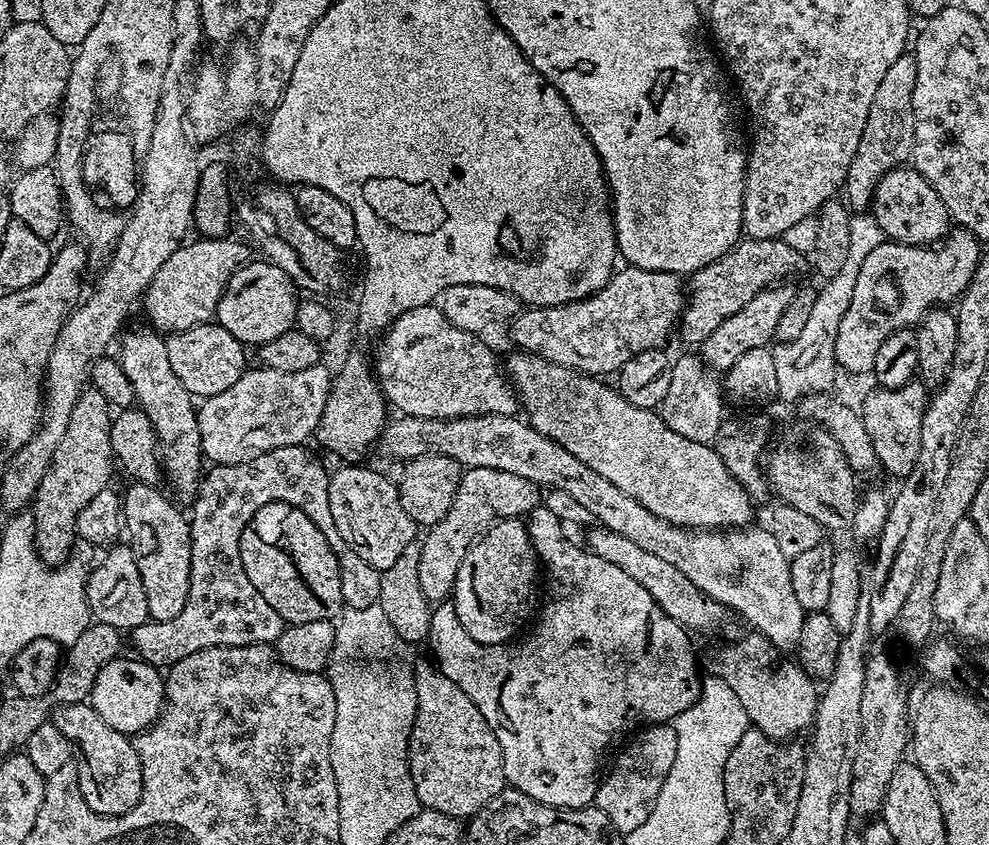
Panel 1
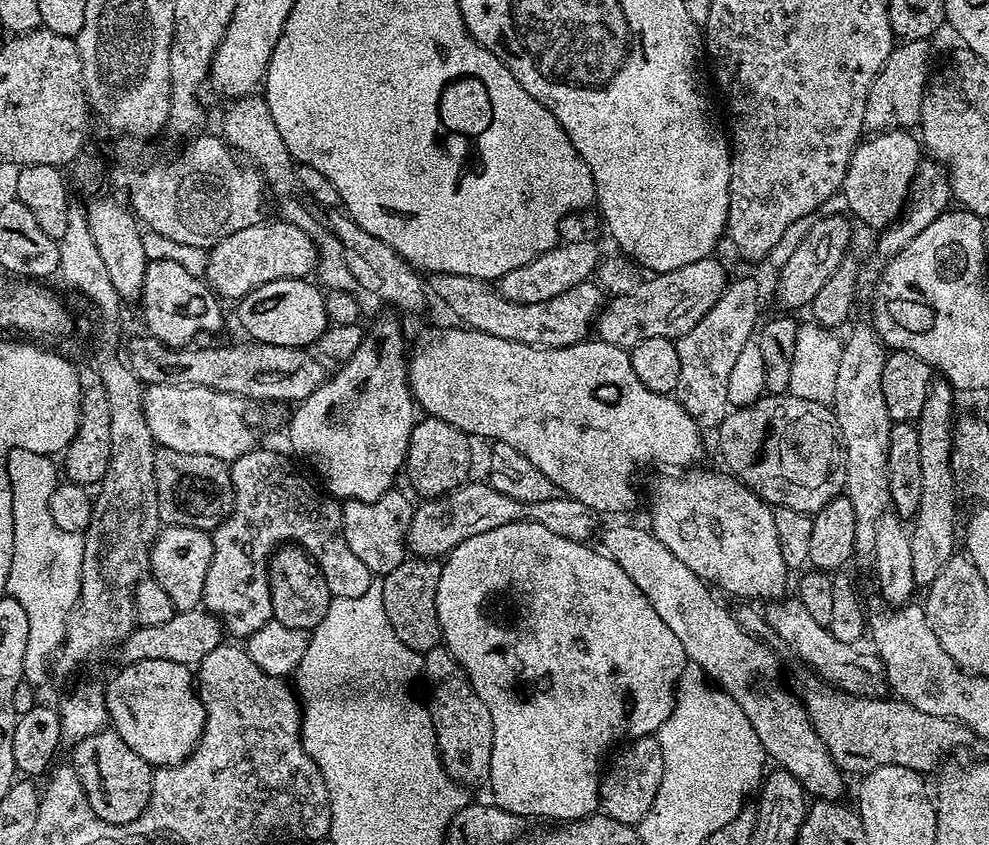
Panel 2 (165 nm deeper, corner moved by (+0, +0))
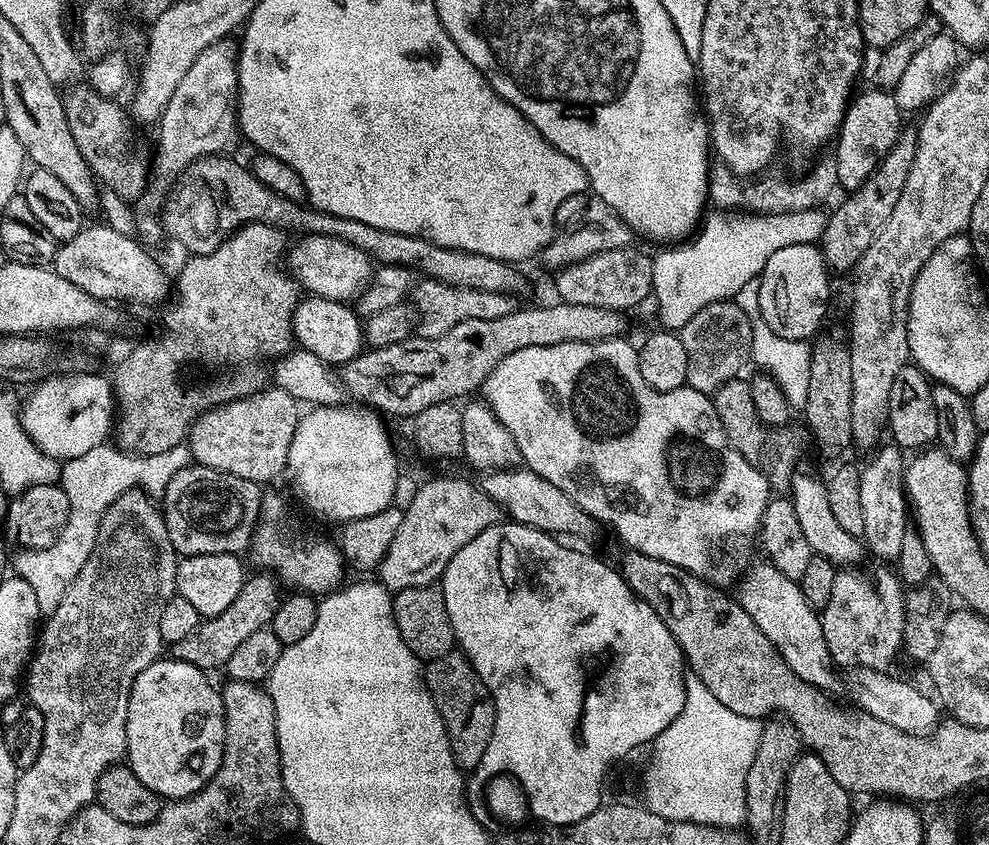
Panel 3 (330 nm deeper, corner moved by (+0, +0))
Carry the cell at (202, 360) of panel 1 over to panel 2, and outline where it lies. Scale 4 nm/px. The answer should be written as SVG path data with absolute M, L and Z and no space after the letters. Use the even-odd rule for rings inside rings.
M149 260L138 307L144 311L147 335L158 338L158 342L168 348L187 348L195 341L192 340L195 336L218 331L224 324L224 312L219 303L207 279L194 277L176 262Z

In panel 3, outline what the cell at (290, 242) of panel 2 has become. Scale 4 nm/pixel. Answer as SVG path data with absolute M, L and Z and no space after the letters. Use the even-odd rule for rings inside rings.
M301 235L296 245L286 252L286 268L293 280L305 293L341 302L351 301L373 275L373 261L362 250L354 250L346 242L329 236ZM372 272L372 273L371 273ZM305 288L305 289L304 289Z

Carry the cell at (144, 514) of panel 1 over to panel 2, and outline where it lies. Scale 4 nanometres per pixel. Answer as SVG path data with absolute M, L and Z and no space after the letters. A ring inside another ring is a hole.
M161 527L156 541L152 543L152 551L148 553L150 576L158 582L158 586L162 586L162 590L166 590L166 595L177 612L189 612L201 607L206 586L206 570L210 570L211 557L212 538L205 529Z

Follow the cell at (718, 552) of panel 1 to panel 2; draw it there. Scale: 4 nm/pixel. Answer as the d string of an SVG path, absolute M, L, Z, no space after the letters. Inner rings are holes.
M799 598L788 599L777 599L765 607L768 609L763 609L762 615L768 623L771 635L776 635L802 663L809 664L812 667L809 669L820 679L828 681L843 692L852 696L883 697L886 692L884 664L875 651L863 652L856 644L838 642L838 638L834 638L829 628L810 618L806 606L802 606Z

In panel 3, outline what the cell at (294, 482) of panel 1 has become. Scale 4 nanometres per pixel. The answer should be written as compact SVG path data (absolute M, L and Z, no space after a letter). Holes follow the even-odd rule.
M265 491L260 497L260 513L256 519L256 529L252 531L251 552L253 562L260 567L257 569L275 576L288 590L299 590L304 594L327 594L335 592L345 583L346 561L339 547L324 536L315 536L296 517L287 498L276 492Z

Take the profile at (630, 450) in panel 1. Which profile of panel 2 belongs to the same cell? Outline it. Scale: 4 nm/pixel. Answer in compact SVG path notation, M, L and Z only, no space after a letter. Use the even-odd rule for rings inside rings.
M700 466L679 474L664 474L652 488L652 524L650 530L675 554L685 566L690 566L698 578L710 586L715 586L721 593L729 592L732 596L745 596L745 601L764 600L772 602L783 597L788 588L790 569L782 562L782 550L778 546L778 533L774 527L774 514L770 505L744 485L741 480L727 471L703 472Z

